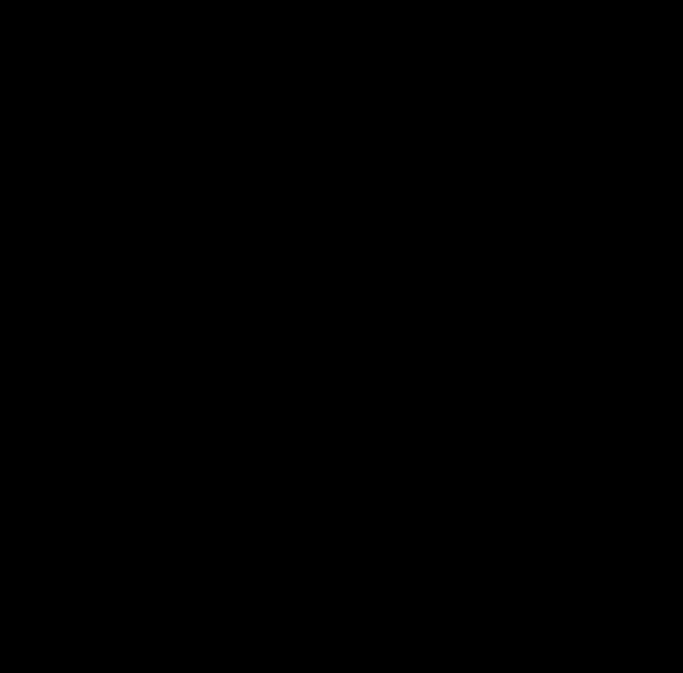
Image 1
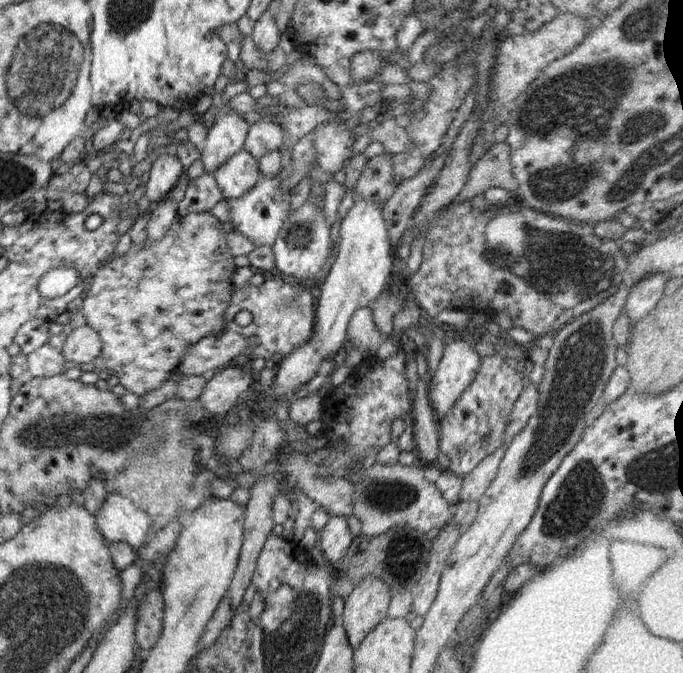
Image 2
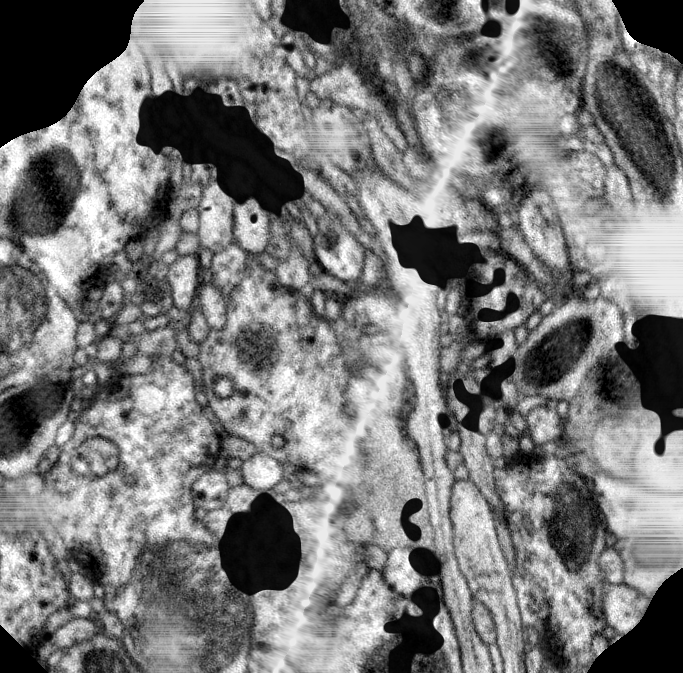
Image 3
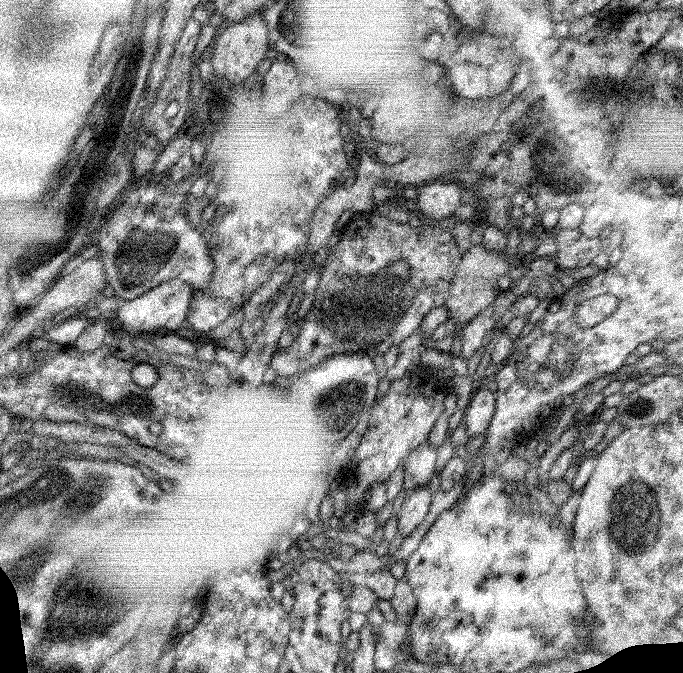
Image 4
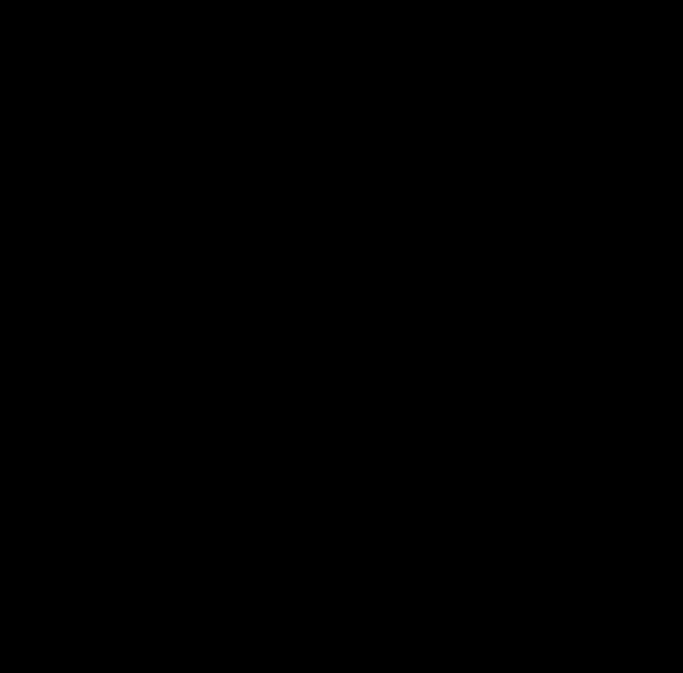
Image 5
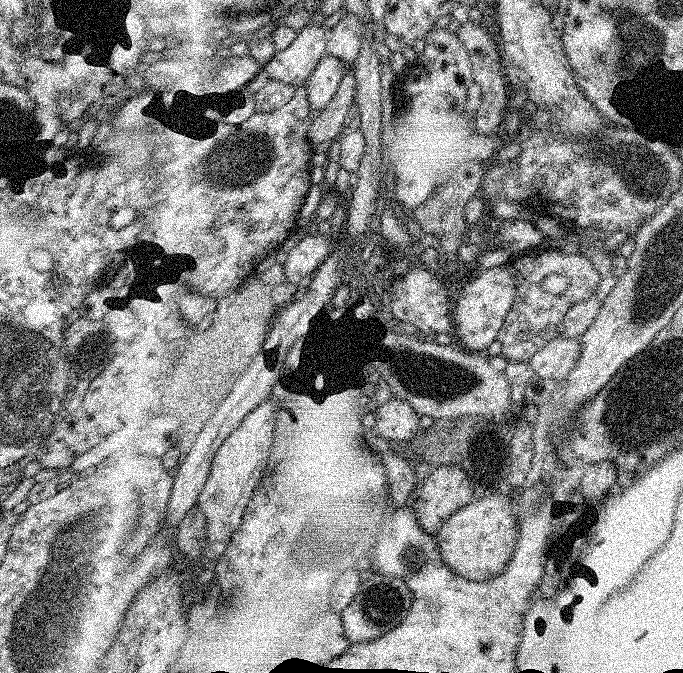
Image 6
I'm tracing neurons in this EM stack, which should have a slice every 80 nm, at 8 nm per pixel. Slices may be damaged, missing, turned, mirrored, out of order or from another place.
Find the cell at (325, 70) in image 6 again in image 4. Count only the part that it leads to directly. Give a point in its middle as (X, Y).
(420, 465)

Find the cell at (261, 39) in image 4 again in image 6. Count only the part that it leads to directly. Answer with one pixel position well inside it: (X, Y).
(446, 491)

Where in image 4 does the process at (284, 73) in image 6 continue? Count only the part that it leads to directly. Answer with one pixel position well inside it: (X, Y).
(414, 506)

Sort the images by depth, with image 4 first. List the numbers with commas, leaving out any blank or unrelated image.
4, 2, 3, 6

